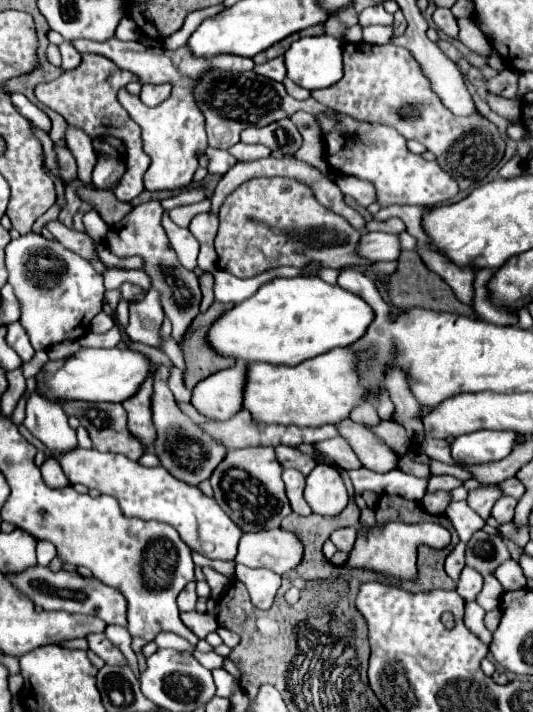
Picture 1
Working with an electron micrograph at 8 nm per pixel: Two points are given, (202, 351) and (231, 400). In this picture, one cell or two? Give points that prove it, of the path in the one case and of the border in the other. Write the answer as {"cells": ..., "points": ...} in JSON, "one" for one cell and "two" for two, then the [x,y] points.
{"cells":"two","points":[[193,389],[202,380],[204,380],[204,378],[207,378],[208,376],[215,374],[216,372],[232,368],[232,366],[236,363],[237,359]]}

